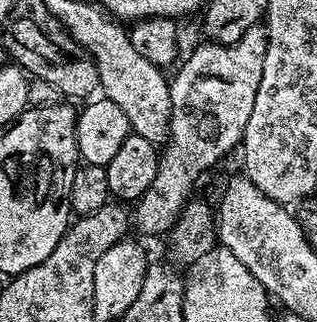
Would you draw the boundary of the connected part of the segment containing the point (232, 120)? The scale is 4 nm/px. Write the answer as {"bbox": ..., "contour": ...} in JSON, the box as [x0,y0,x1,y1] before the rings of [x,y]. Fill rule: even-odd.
{"bbox":[132,23,268,236],"contour":[[[265,23],[252,26],[240,38],[240,42],[231,44],[215,44],[205,42],[186,61],[177,65],[178,73],[169,81],[171,94],[170,130],[160,148],[158,169],[152,186],[144,190],[142,197],[132,208],[132,224],[146,236],[158,236],[169,233],[170,229],[182,215],[184,206],[195,195],[194,183],[205,168],[222,160],[230,151],[237,149],[242,142],[242,135],[248,126],[248,118],[252,118],[252,106],[256,103],[256,90],[260,90],[260,78],[264,74],[264,54],[268,50]]]}

